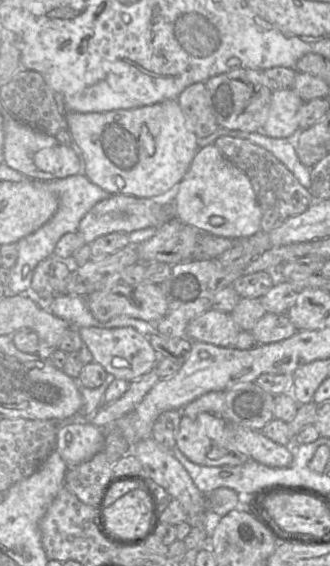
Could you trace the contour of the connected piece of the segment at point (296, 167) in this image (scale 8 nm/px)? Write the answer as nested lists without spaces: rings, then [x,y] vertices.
[[[219,127],[212,135],[212,140],[217,140],[222,136],[246,139],[268,150],[293,173],[302,186],[309,190],[311,186],[310,168],[300,162],[296,153],[294,139],[272,138],[262,131],[245,132]]]

